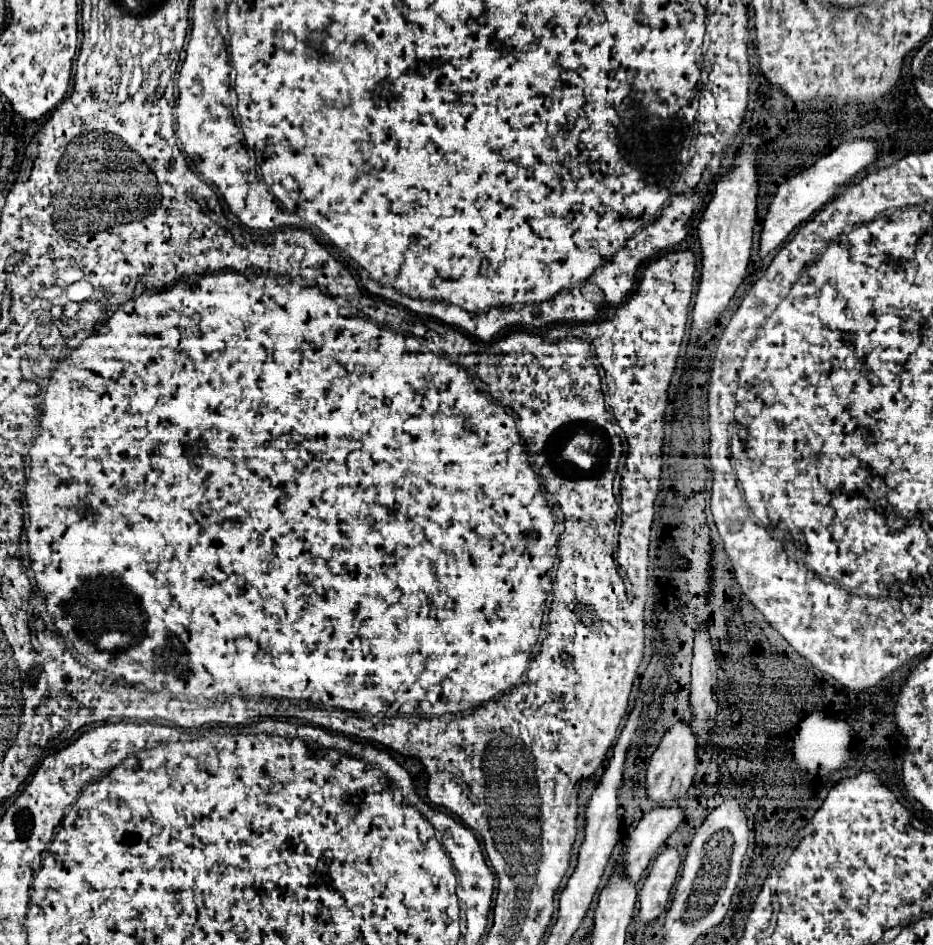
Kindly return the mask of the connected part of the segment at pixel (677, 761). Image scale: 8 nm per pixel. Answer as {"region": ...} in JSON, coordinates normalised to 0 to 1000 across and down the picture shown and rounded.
{"region":[[[725,766],[716,772],[699,798],[699,804],[692,815],[692,840],[699,849],[710,853],[712,849],[731,844],[742,832],[742,823],[746,817],[746,783],[737,770],[737,766]]]}

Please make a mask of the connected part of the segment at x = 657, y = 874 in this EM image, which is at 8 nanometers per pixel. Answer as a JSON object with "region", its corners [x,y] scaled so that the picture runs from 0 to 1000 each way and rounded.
{"region":[[[714,897],[710,904],[705,904],[684,946],[686,952],[684,971],[688,978],[701,976],[714,963],[718,942],[727,929],[727,921],[729,921],[729,904],[725,897]]]}

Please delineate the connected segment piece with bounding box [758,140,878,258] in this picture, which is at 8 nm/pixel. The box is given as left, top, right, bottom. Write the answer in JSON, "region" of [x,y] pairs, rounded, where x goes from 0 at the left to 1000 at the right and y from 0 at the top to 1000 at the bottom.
{"region":[[[913,148],[913,150],[905,150],[900,152],[894,161],[890,161],[887,165],[881,165],[875,174],[870,174],[866,180],[853,184],[851,188],[847,188],[845,193],[840,193],[832,207],[827,210],[821,231],[819,231],[819,239],[817,239],[817,248],[815,248],[815,273],[821,273],[830,262],[834,262],[845,248],[855,241],[857,237],[862,237],[877,220],[881,220],[885,214],[890,214],[894,210],[894,205],[913,188],[917,186],[924,178],[928,178],[930,174],[941,169],[941,161],[939,161],[939,150],[937,148]]]}

